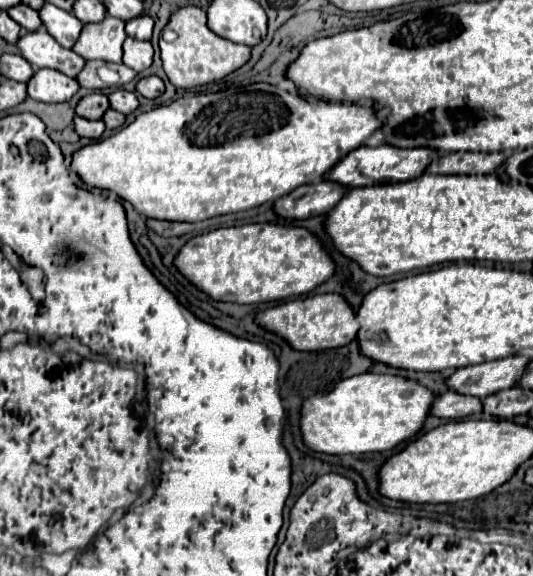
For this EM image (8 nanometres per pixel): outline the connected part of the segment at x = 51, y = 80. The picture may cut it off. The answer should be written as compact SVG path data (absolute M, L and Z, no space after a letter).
M40 69L28 81L28 97L42 103L64 103L78 93L80 85L76 79L66 77L54 69Z

